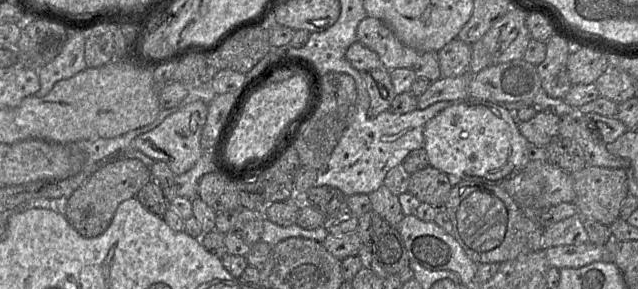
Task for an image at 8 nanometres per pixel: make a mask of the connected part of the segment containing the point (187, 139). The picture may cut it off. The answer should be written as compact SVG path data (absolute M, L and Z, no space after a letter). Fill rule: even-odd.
M195 101L176 113L168 116L155 129L139 135L131 142L131 147L139 150L154 161L164 162L173 174L188 172L203 154L201 134L207 119L208 105L203 101Z

